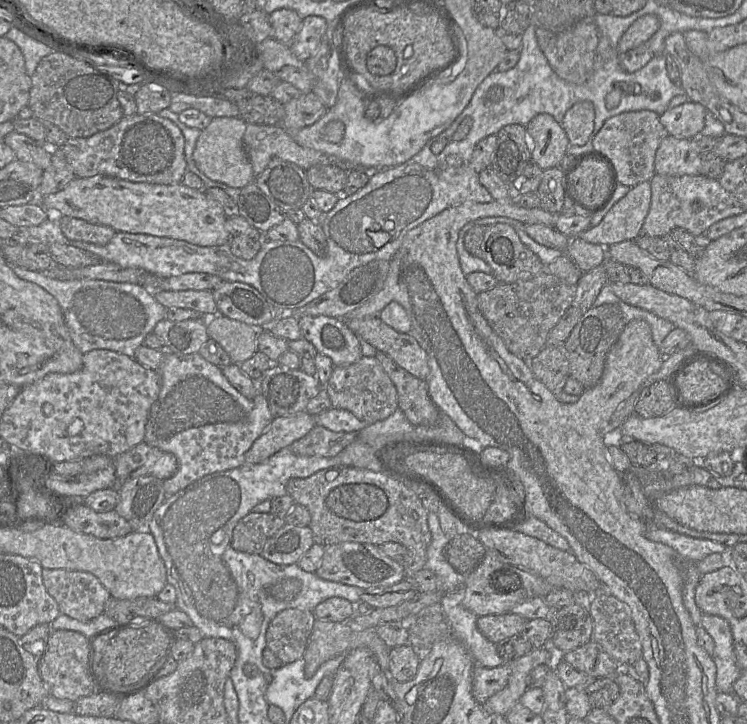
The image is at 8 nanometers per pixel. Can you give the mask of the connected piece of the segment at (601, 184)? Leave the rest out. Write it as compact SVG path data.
M588 158L568 175L566 190L571 198L596 208L605 199L609 186L610 175L606 164Z

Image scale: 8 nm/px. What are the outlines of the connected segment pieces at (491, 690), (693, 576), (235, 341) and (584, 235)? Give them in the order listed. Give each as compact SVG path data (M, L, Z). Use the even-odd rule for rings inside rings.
M510 663L489 668L476 664L472 673L472 695L479 704L501 691L508 683L512 669Z
M649 526L646 537L653 542L660 542L670 546L683 560L683 604L689 612L695 627L701 626L703 613L695 602L695 589L702 575L695 564L713 553L722 553L728 556L728 551L731 548L716 541L693 538L659 527Z
M217 315L208 319L206 328L208 337L227 352L233 364L241 364L258 351L258 329L251 325Z
M650 181L641 182L629 190L607 212L595 227L589 227L577 237L586 242L608 247L626 240L635 241L649 213L651 204Z

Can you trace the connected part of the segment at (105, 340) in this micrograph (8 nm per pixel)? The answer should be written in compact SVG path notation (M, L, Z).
M19 266L11 267L19 278L40 286L57 300L72 342L82 354L91 350L104 349L134 358L136 349L143 345L146 336L153 332L159 321L165 319L166 308L156 301L152 291L141 285L97 279L63 281L42 272L27 270Z

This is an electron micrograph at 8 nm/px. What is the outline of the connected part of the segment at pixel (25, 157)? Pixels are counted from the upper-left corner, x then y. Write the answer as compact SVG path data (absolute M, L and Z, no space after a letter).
M15 130L8 133L4 141L13 150L17 160L32 163L42 170L50 166L52 149L46 143L38 143Z

